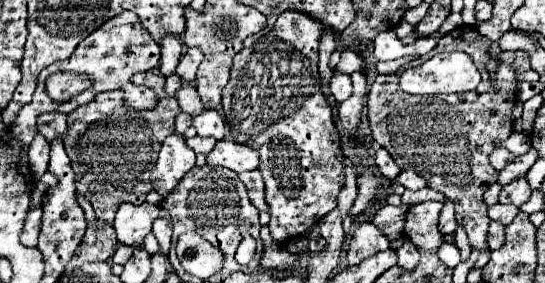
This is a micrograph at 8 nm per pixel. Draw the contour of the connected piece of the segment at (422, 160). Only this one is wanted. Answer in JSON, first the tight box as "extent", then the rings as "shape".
{"extent":[368,25,516,251],"shape":[[[464,25],[442,37],[442,43],[454,43],[454,51],[464,51],[472,57],[474,65],[482,73],[478,89],[464,95],[436,95],[416,97],[404,95],[398,87],[398,73],[378,75],[368,91],[368,121],[372,139],[382,145],[400,169],[414,169],[428,179],[432,189],[438,189],[454,201],[456,223],[468,233],[472,247],[488,251],[486,235],[490,219],[486,215],[486,203],[482,195],[488,183],[498,179],[498,171],[490,165],[488,155],[498,141],[508,139],[512,133],[512,109],[516,105],[516,71],[500,65],[496,79],[492,79],[484,67],[490,59],[488,49],[500,49],[476,29]]]}

